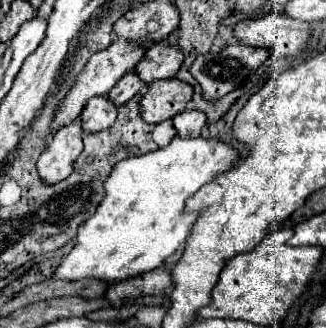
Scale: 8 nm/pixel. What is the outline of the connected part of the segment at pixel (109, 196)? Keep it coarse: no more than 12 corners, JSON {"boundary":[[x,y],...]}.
{"boundary":[[212,139],[120,161],[50,279],[124,281],[184,249]]}

